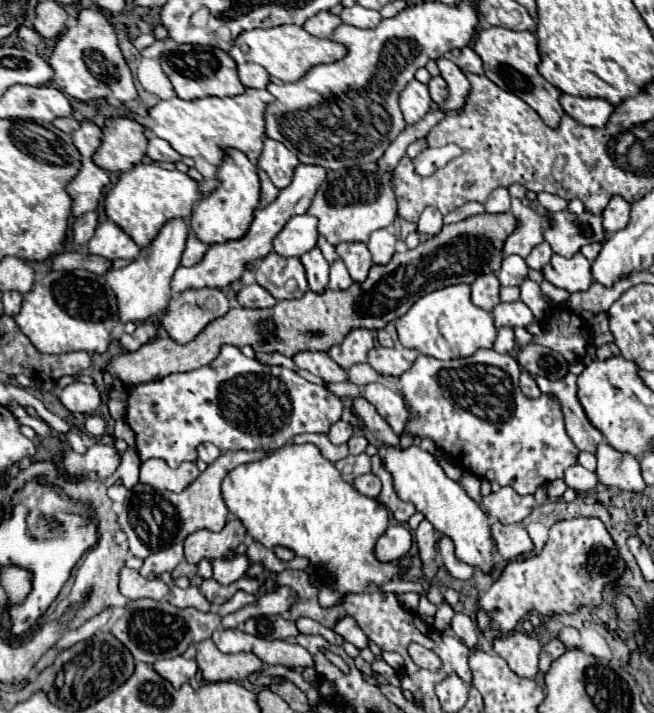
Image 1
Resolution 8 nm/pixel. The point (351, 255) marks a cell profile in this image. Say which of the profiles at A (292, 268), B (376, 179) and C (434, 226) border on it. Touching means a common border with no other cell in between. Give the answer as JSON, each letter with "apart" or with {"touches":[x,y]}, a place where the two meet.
{"A":"apart","B":{"touches":[350,241]},"C":"apart"}

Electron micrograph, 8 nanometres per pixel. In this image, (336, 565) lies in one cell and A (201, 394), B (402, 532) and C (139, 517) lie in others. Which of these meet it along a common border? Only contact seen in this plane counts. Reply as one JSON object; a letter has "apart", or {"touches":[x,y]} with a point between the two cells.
{"A":{"touches":[281,447]},"B":{"touches":[374,549]},"C":{"touches":[228,473]}}

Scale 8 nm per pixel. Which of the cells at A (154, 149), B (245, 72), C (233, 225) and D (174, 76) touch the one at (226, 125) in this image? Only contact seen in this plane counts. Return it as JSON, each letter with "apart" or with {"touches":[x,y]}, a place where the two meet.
{"A":{"touches":[167,143]},"B":{"touches":[256,88]},"C":{"touches":[237,149]},"D":{"touches":[191,99]}}

